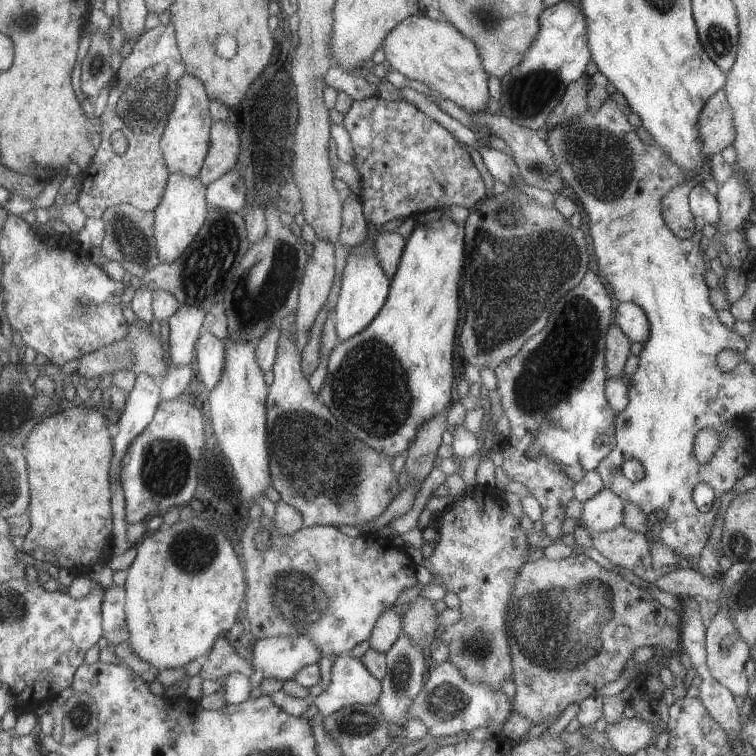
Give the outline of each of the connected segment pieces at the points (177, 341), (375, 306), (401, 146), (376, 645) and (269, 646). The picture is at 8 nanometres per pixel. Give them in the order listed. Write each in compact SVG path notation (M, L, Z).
M180 305L176 314L168 319L173 365L191 364L196 341L203 331L202 322L204 322L205 314L202 308Z
M369 235L360 244L348 249L347 263L335 307L335 329L340 341L345 341L364 330L378 316L389 295L391 280L380 266L375 242L370 239Z
M376 94L354 101L349 112L345 114L343 125L350 135L355 152L351 163L358 170L362 181L359 198L363 206L363 215L367 224L375 225L378 234L382 232L385 221L416 218L426 210L431 214L441 206L452 204L472 210L488 194L484 180L466 147L444 126L404 99L387 101Z
M395 608L385 610L374 623L369 642L373 649L385 653L403 631L402 617Z
M270 637L254 643L249 660L263 676L278 680L294 681L302 667L316 664L322 658L319 648L306 637Z

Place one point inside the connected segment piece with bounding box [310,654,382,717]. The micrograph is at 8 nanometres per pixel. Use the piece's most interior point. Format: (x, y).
(352, 683)

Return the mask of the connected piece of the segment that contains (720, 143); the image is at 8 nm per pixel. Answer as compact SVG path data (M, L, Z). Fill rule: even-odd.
M720 89L705 102L697 123L701 137L701 152L708 160L716 152L722 152L724 148L733 144L736 131L732 107L725 90Z

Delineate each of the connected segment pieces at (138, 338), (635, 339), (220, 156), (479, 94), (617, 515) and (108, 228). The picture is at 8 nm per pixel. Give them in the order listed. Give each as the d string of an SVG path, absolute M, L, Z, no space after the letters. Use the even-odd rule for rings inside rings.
M138 319L138 323L129 325L129 333L116 343L109 344L107 347L99 348L93 353L86 353L79 358L77 371L74 375L76 381L84 381L91 386L97 381L102 380L106 374L114 374L116 371L128 369L137 375L146 373L153 376L155 380L160 380L167 376L170 367L168 362L163 359L164 351L160 338L152 336L149 332L149 324Z
M621 301L614 320L631 343L644 343L650 334L649 320L640 305Z
M232 120L214 121L210 131L210 146L199 179L207 187L228 169L235 168L240 154L240 138Z
M427 14L407 16L382 41L381 49L394 70L439 92L470 115L488 110L488 73L483 67L476 45L451 22L433 20Z
M602 489L596 496L583 502L583 511L579 522L584 522L591 533L612 530L623 524L623 501L610 489Z
M128 203L109 206L102 218L105 224L105 237L100 246L102 254L108 260L120 262L126 272L144 278L146 272L161 263L157 255L154 217L153 211L144 212Z

